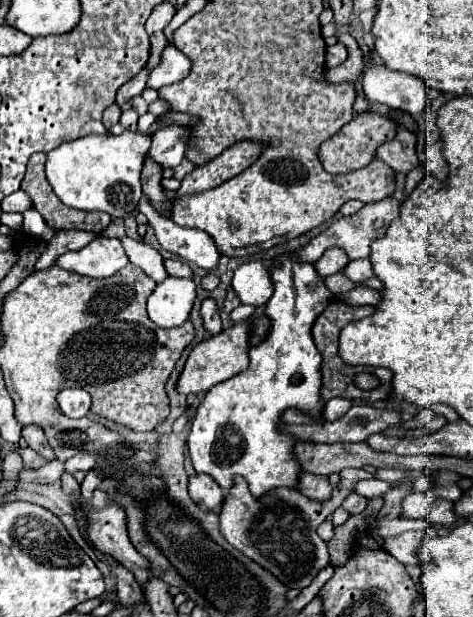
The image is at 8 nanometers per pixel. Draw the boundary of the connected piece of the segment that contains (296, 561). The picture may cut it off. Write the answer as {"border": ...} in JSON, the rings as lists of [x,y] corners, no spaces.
{"border":[[[344,469],[340,473],[342,489],[334,489],[330,501],[310,501],[296,489],[276,489],[262,499],[254,499],[248,491],[248,483],[236,477],[220,509],[220,533],[234,549],[270,571],[278,581],[304,589],[314,581],[320,569],[330,565],[326,543],[316,535],[316,527],[346,501],[354,483],[373,477],[364,469]]]}

